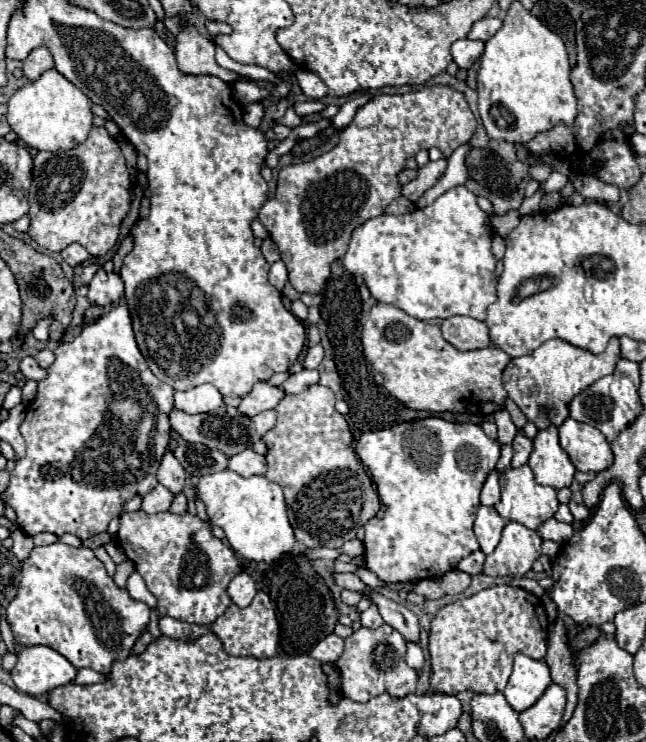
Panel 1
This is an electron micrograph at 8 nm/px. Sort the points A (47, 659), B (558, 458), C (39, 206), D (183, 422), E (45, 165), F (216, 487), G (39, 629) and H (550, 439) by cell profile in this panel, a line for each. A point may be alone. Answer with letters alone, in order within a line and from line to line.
A
B H
C E
D
F
G

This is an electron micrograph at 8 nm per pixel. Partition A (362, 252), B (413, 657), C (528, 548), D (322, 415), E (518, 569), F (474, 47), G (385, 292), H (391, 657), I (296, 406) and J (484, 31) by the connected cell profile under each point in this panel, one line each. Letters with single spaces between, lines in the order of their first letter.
A G
B
C E
D I
F
H
J

